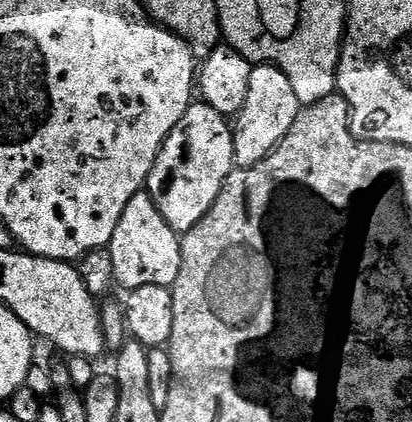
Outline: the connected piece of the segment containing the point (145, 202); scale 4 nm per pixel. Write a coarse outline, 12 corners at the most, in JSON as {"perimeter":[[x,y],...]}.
{"perimeter":[[148,193],[123,208],[108,249],[116,285],[171,288],[181,238]]}

